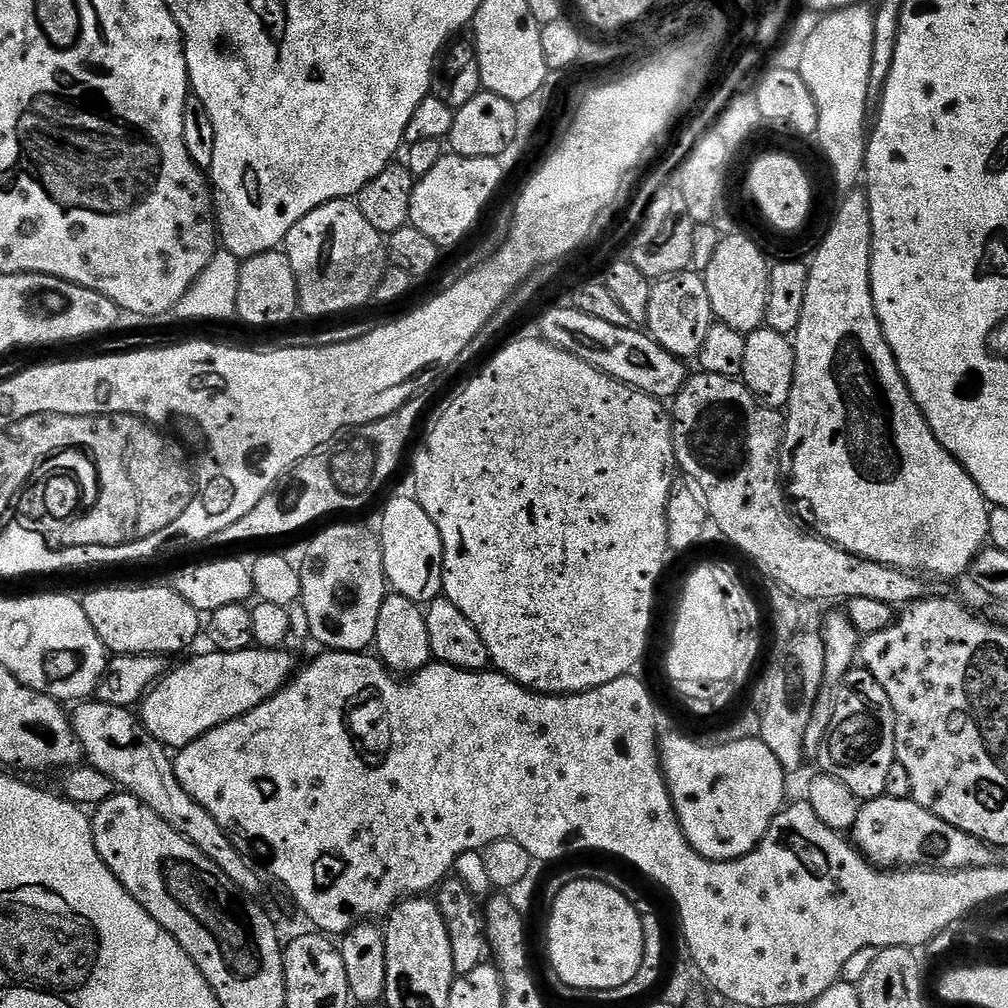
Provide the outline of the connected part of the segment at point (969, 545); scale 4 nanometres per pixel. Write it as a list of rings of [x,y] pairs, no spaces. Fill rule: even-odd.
[[[853,190],[843,197],[840,209],[816,252],[816,257],[810,260],[808,270],[808,285],[806,286],[806,302],[802,306],[802,318],[794,333],[796,349],[796,369],[794,370],[794,386],[790,390],[786,419],[784,422],[783,451],[786,453],[786,492],[793,501],[801,500],[812,511],[814,519],[820,523],[819,535],[838,548],[845,548],[861,556],[863,560],[873,560],[891,568],[901,568],[903,572],[941,576],[944,580],[952,580],[971,569],[974,558],[989,543],[988,513],[990,505],[987,498],[978,490],[974,478],[955,458],[948,453],[934,438],[934,430],[926,422],[918,402],[910,394],[902,374],[898,370],[898,362],[882,334],[882,326],[878,322],[878,314],[874,310],[872,283],[870,282],[870,266],[872,265],[872,219],[868,194],[864,190]]]

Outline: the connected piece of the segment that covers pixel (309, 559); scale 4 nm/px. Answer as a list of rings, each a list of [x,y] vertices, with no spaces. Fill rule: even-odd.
[[[336,524],[320,532],[308,544],[304,561],[299,561],[300,600],[308,628],[318,643],[333,652],[364,652],[373,647],[378,630],[378,610],[386,595],[384,563],[379,539],[356,524]]]

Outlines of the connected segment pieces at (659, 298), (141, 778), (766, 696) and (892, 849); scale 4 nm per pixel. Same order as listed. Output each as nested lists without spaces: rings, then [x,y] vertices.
[[[699,271],[679,272],[653,283],[646,328],[652,339],[670,354],[685,362],[691,361],[691,356],[692,359],[699,357],[713,322],[710,294],[706,294],[706,282]]]
[[[92,698],[87,702],[80,702],[75,705],[76,709],[71,709],[70,719],[72,722],[72,733],[76,735],[77,742],[80,743],[80,750],[83,759],[91,767],[96,768],[106,778],[110,778],[127,795],[138,798],[166,826],[178,830],[182,838],[186,838],[206,858],[215,862],[223,872],[240,887],[245,894],[256,894],[260,888],[260,876],[248,865],[248,860],[240,856],[240,852],[235,848],[233,837],[224,833],[222,826],[210,818],[210,814],[182,786],[176,777],[176,765],[169,749],[159,744],[140,723],[140,717],[132,708],[122,706],[110,706],[102,703],[101,700]]]
[[[812,630],[804,631],[796,637],[783,641],[776,652],[776,657],[768,664],[764,677],[757,690],[756,704],[761,720],[759,739],[770,746],[774,758],[784,767],[785,773],[792,774],[806,764],[804,759],[804,739],[806,726],[810,726],[810,718],[814,714],[816,701],[822,695],[824,682],[824,663],[826,650],[823,635],[816,636]]]
[[[880,796],[877,800],[865,800],[861,803],[860,813],[850,833],[851,843],[864,855],[869,864],[881,870],[911,870],[925,867],[929,870],[956,872],[960,868],[986,868],[993,863],[993,849],[982,840],[967,836],[962,830],[942,822],[930,810],[922,810],[911,798],[899,800],[889,796]]]

